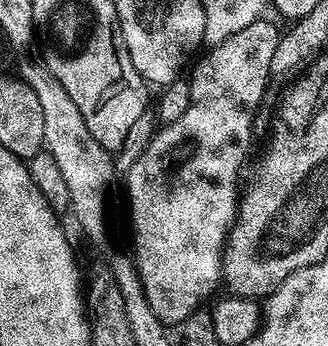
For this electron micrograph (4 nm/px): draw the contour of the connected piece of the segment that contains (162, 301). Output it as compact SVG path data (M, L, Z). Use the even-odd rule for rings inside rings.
M261 19L250 23L250 27L242 27L242 31L234 31L222 43L211 46L208 54L196 65L196 70L190 76L192 86L192 102L190 107L186 107L186 115L182 115L177 121L169 121L157 132L156 136L139 150L136 162L128 169L128 205L132 208L132 237L136 240L136 255L134 262L141 283L144 285L146 299L149 300L150 307L153 308L154 315L158 317L165 327L172 325L179 326L191 313L197 312L200 305L222 281L222 258L224 256L224 243L228 239L228 230L232 228L232 223L238 215L238 196L236 197L236 172L240 169L240 164L244 161L244 152L252 145L252 116L256 113L256 108L260 105L260 100L264 97L264 92L268 89L268 81L272 77L271 59L274 51L278 48L278 43L282 36L281 30L276 30L268 22L268 19Z

